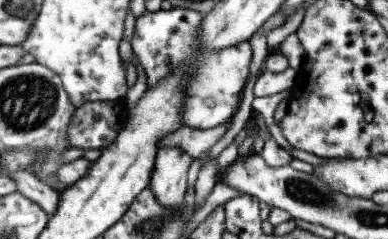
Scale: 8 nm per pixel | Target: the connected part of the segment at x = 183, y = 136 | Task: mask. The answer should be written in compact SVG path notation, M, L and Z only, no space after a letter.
M231 120L226 123L219 124L214 128L207 130L199 130L190 127L183 127L178 132L168 134L168 138L164 136L158 142L158 149L162 147L182 148L182 151L188 152L192 159L198 159L202 152L210 151L211 147L224 136L224 133L230 127Z

